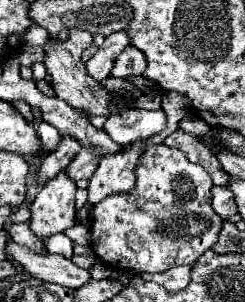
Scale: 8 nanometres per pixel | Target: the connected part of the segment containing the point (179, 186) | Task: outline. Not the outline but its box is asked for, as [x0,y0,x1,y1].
[91,143,223,273]

